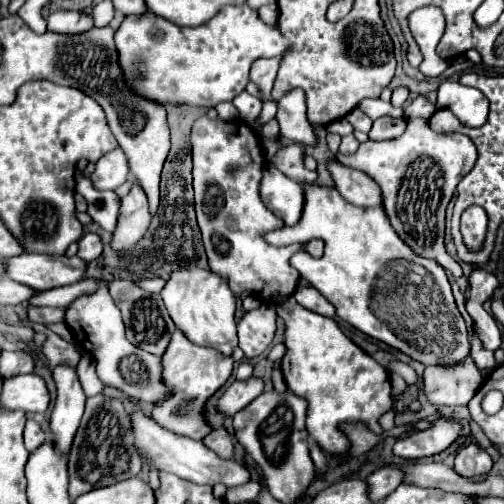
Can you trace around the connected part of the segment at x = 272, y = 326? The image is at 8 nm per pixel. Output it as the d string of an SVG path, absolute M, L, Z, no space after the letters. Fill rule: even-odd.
M262 304L260 308L246 312L238 322L238 340L246 358L254 358L270 346L276 330L274 304Z

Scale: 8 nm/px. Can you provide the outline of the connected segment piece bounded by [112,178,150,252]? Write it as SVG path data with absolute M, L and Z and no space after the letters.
M132 178L132 188L130 192L122 198L122 208L120 208L120 220L112 238L112 246L118 252L128 250L134 242L138 242L150 222L150 212L148 212L148 200L144 190L140 190L140 184L136 178Z

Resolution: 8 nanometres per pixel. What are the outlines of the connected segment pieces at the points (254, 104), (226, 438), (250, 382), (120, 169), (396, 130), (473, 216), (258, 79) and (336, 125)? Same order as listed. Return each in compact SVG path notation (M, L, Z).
M242 92L242 94L238 94L238 96L234 98L232 104L238 108L240 120L244 120L250 128L254 128L254 130L260 134L260 128L256 126L256 116L260 114L260 108L262 108L260 98L256 98L256 96L248 94L248 92Z
M224 426L214 428L204 440L202 440L212 452L216 452L222 460L232 460L234 458L234 444Z
M250 376L248 380L236 380L228 386L226 394L220 398L220 410L224 414L236 414L248 406L264 390L264 380Z
M114 148L96 162L96 170L88 178L92 184L96 184L98 190L116 190L126 182L128 172L130 168L124 152L120 148Z
M384 116L374 120L374 126L370 130L370 140L390 140L400 136L404 130L406 130L406 120Z
M470 206L464 214L462 214L462 236L468 248L476 250L482 246L484 234L486 234L486 226L488 226L488 218L486 212L480 210L478 206Z
M256 60L250 70L250 80L258 86L262 102L272 102L272 86L278 72L278 60Z
M340 118L340 120L336 120L336 122L330 122L330 124L326 126L326 130L328 130L328 132L336 132L336 134L340 134L340 136L346 136L346 134L350 134L354 128L352 128L352 124L350 124L346 118Z

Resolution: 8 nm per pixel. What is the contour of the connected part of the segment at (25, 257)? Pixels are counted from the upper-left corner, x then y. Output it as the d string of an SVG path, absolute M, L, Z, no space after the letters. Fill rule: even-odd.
M24 252L2 262L8 266L8 270L4 270L6 278L32 286L32 290L52 290L58 286L74 284L82 280L86 270L86 262L82 262L78 256L66 258Z

